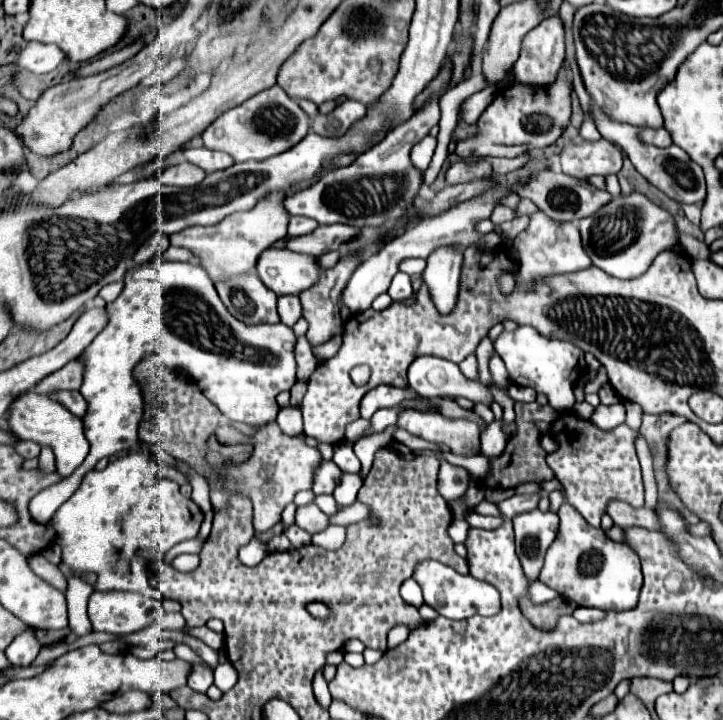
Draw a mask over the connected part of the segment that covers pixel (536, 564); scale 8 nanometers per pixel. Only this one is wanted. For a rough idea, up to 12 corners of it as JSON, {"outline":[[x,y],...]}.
{"outline":[[531,510],[513,518],[517,556],[537,580],[557,536],[553,512]]}

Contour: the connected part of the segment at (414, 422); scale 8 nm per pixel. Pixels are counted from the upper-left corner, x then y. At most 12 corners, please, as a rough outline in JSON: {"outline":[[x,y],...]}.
{"outline":[[405,412],[399,428],[445,444],[457,456],[481,454],[469,420]]}

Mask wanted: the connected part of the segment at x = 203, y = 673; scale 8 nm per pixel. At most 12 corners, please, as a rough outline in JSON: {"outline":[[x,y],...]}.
{"outline":[[193,666],[187,686],[195,692],[207,692],[213,684],[213,670]]}

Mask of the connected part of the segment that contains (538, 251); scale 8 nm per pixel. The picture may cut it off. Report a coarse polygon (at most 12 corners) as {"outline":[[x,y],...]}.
{"outline":[[543,210],[513,240],[527,284],[591,266],[575,222]]}

